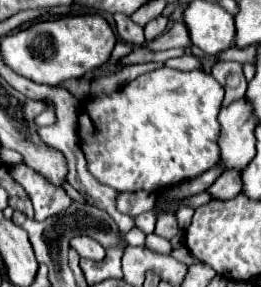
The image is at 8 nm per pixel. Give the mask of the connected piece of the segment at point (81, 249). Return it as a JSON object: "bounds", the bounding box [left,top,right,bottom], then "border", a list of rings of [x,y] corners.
{"bounds":[71,237,105,261],"border":[[[73,237],[71,239],[71,245],[73,249],[81,255],[81,257],[87,257],[87,259],[95,259],[95,261],[101,261],[105,257],[105,249],[91,237]]]}

